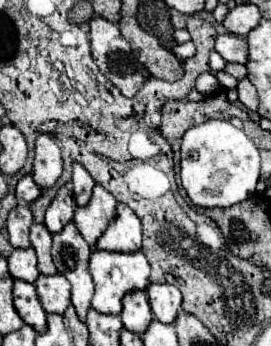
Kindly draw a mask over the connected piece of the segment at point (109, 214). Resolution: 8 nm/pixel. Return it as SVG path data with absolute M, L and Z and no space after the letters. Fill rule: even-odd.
M100 184L94 186L92 198L86 206L76 208L74 212L74 224L78 232L84 236L84 240L94 246L94 242L102 236L108 222L114 218L116 212L116 198L106 192Z

